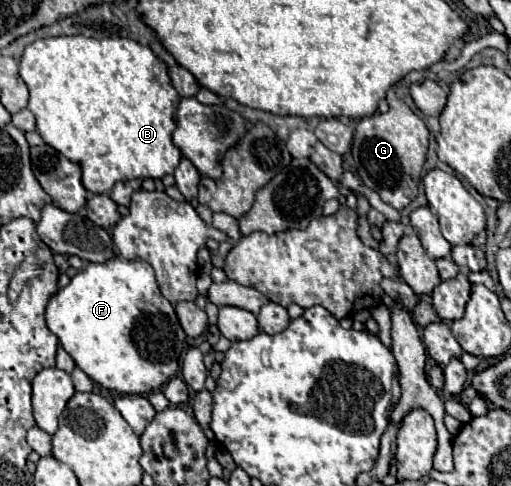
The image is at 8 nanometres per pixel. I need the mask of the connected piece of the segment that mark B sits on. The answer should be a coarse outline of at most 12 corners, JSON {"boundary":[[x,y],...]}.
{"boundary":[[128,38],[36,40],[36,130],[92,194],[164,178],[166,64]]}

